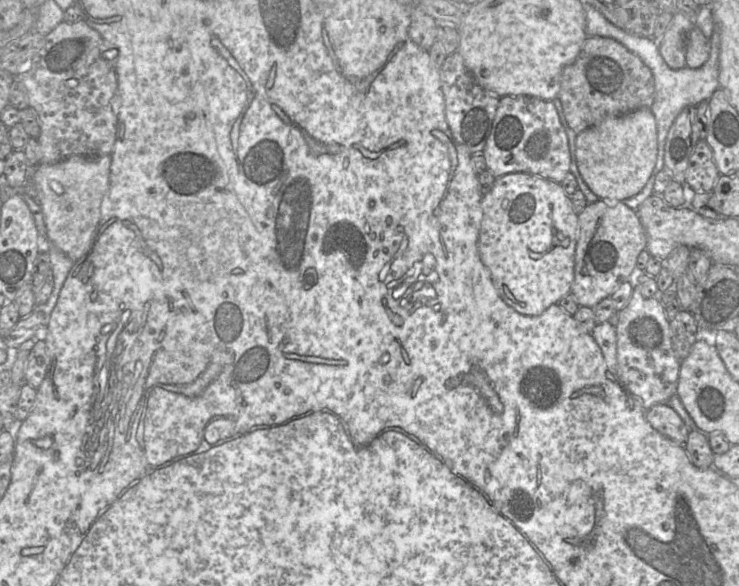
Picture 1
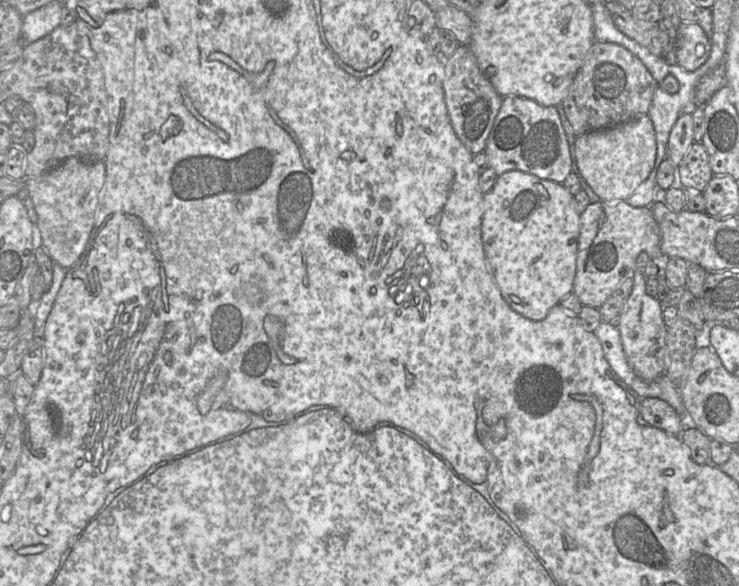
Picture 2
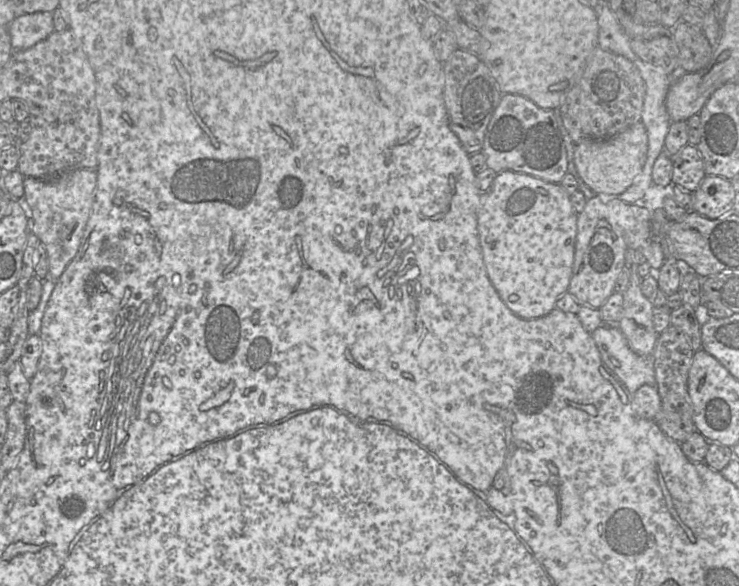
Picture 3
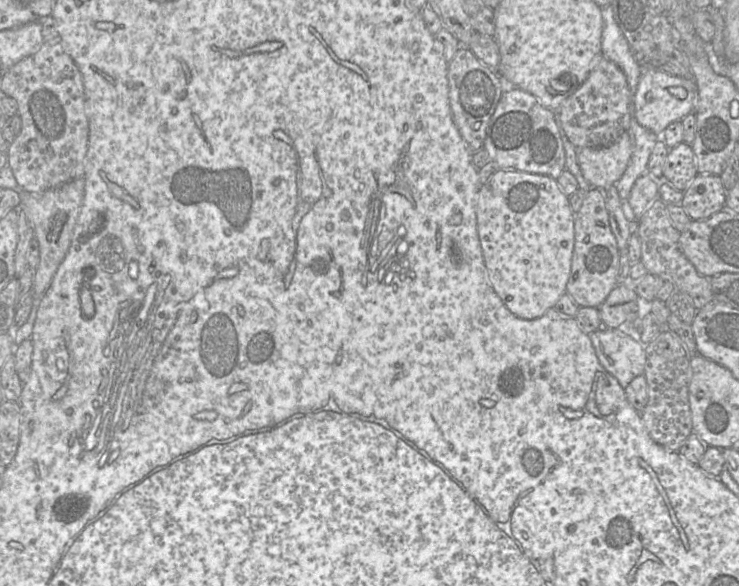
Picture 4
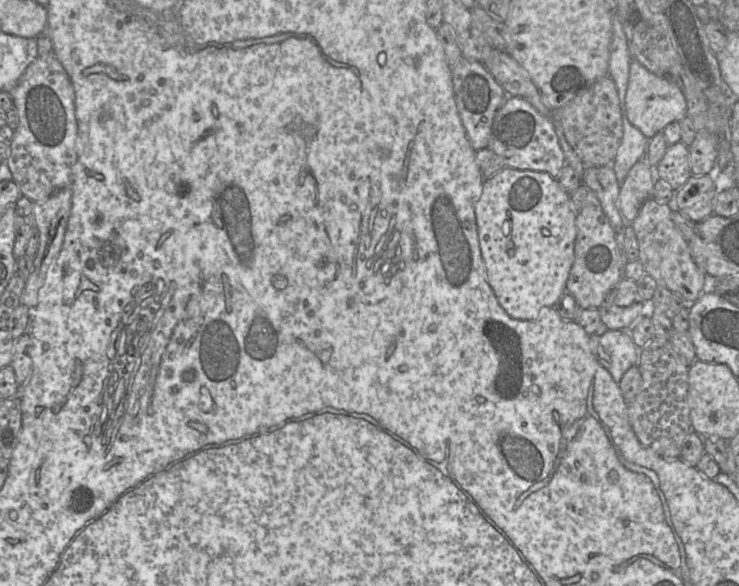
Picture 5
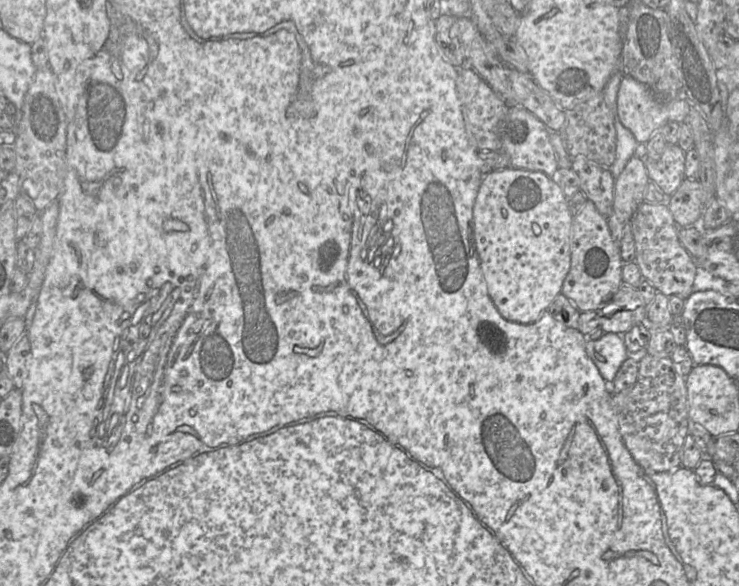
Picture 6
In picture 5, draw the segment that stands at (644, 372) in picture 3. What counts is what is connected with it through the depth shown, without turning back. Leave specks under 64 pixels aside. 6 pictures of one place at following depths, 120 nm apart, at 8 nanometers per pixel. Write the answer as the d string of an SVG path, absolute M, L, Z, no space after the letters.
M608 330L602 335L592 334L588 337L588 344L596 361L610 373L617 384L630 367L639 367L642 348L625 331Z

